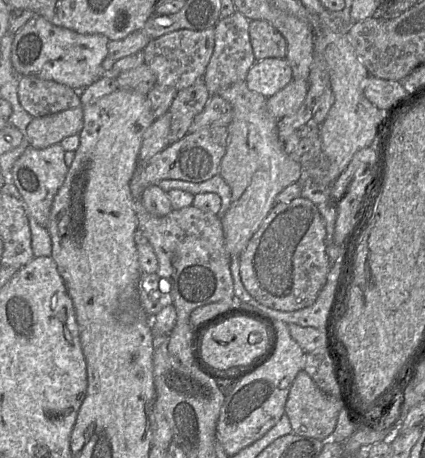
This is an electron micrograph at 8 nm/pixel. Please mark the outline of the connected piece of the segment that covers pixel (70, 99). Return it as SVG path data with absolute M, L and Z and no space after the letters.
M33 75L20 76L18 97L22 107L33 117L81 106L80 95L73 88Z

